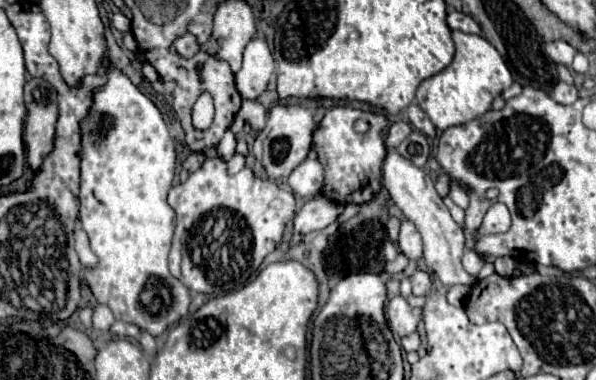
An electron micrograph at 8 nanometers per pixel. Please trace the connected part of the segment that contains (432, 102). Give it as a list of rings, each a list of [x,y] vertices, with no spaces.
[[[453,31],[455,41],[455,57],[449,67],[441,73],[425,79],[417,89],[417,103],[429,115],[437,129],[447,129],[453,125],[463,125],[491,109],[491,103],[497,95],[501,95],[507,87],[511,87],[513,77],[499,55],[499,51],[479,35],[465,35],[461,31]]]

